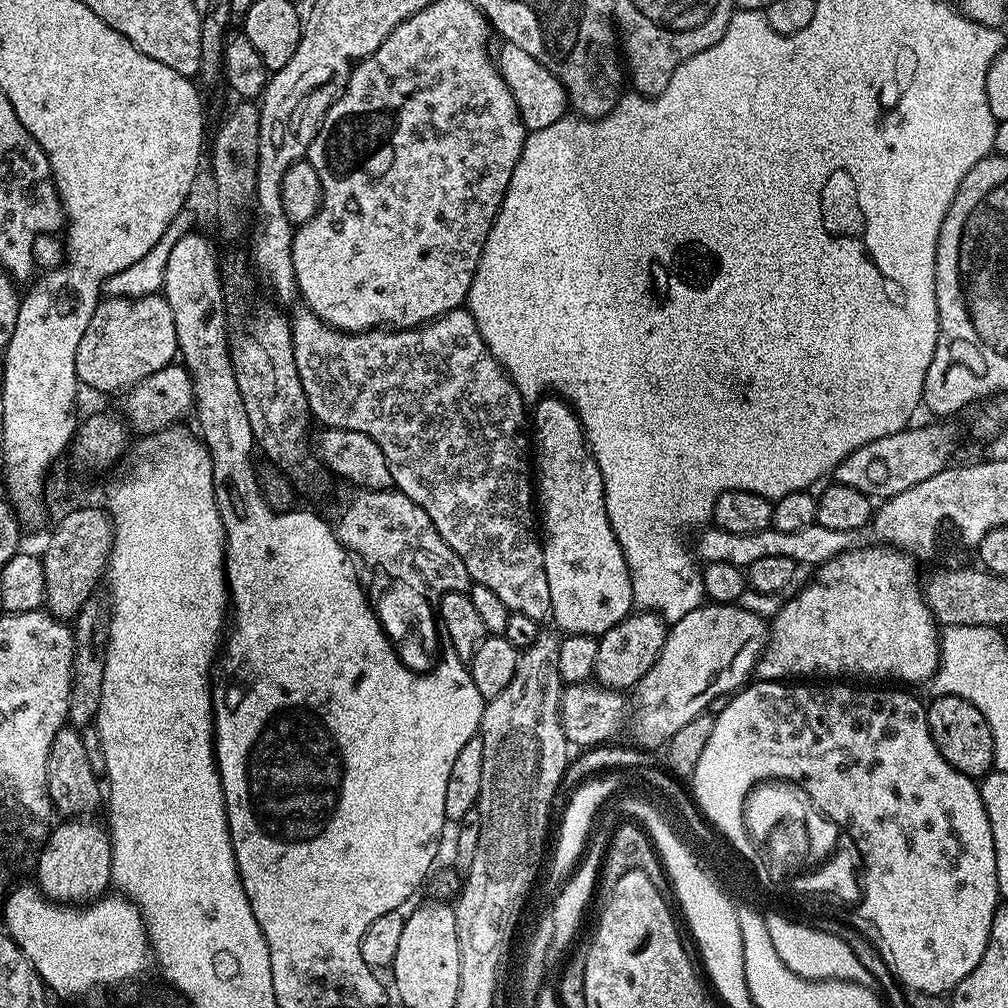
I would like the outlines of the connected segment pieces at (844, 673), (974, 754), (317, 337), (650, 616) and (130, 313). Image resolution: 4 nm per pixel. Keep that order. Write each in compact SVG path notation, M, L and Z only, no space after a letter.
M876 546L878 548L864 548L861 552L859 550L849 550L842 553L838 553L836 557L832 560L826 561L824 564L819 565L815 569L816 572L812 576L812 581L809 582L808 585L805 586L804 589L801 590L800 593L797 594L793 600L785 599L781 608L778 610L776 616L774 616L770 620L770 627L768 630L768 642L764 646L764 652L760 655L760 661L756 664L756 670L754 673L755 679L757 681L762 680L778 680L781 682L788 682L791 681L793 678L856 678L852 676L865 676L865 681L868 682L899 682L901 685L904 686L912 686L908 684L920 684L923 682L931 681L932 675L936 672L937 666L940 665L940 632L938 631L938 621L935 616L932 615L932 611L930 610L930 606L924 600L924 594L922 591L922 580L921 577L916 577L916 564L917 562L909 553L905 551L901 551L899 548L891 547L891 546Z
M938 696L927 705L928 725L930 734L934 738L934 746L962 774L973 778L983 778L993 771L992 759L994 758L994 738L990 734L990 726L986 718L982 718L982 710L966 698L957 696Z
M461 306L461 307L458 307L458 308L455 308L455 309L454 309L454 310L450 310L450 311L449 311L449 312L447 312L447 313L446 313L446 314L442 314L442 315L441 315L441 316L439 316L439 317L438 317L438 319L436 319L436 320L430 320L430 321L428 321L428 323L427 323L427 324L422 324L422 325L420 325L420 327L418 327L418 328L402 328L402 329L399 329L399 330L369 330L369 331L366 331L366 332L342 332L342 331L340 331L340 329L339 329L339 328L332 328L332 327L330 327L330 325L329 325L329 324L328 324L328 323L327 323L327 322L325 322L325 320L319 320L319 319L318 319L318 317L317 317L317 316L316 316L316 315L314 315L314 313L312 313L312 312L310 312L310 311L307 311L307 310L301 310L301 312L300 312L300 313L298 313L298 314L297 314L297 316L296 316L296 317L294 317L294 316L292 316L292 317L291 317L291 320L290 320L290 325L291 325L291 327L292 327L292 345L293 345L293 346L294 346L294 362L295 362L295 363L296 363L296 365L297 365L297 366L298 366L298 378L302 378L302 390L303 390L303 391L304 391L304 393L305 393L305 394L306 394L306 398L307 398L307 399L308 399L308 410L309 410L309 413L311 413L311 415L312 415L312 416L313 416L313 417L315 417L315 419L316 419L316 416L317 416L317 418L318 418L318 419L320 419L320 420L321 420L321 422L322 422L322 423L321 423L321 425L324 425L324 426L327 426L327 427L329 427L329 428L345 428L345 429L346 429L346 430L358 430L358 434L366 434L366 435L367 435L367 436L369 436L369 437L370 437L370 438L374 438L374 442L378 442L378 450L382 450L382 454L383 454L383 455L384 455L384 457L385 457L385 458L386 458L386 466L390 466L390 474L391 474L391 475L392 475L392 482L393 482L393 485L394 485L394 488L395 488L395 491L398 491L398 492L401 492L401 493L402 493L402 494L406 494L406 498L410 498L410 499L411 499L411 500L413 500L413 501L414 501L414 502L418 502L418 506L422 506L422 510L426 510L426 514L430 514L430 522L434 522L434 526L435 526L435 527L436 527L436 529L437 529L437 530L438 530L438 534L442 534L442 538L443 538L443 539L444 539L444 541L445 541L445 542L446 542L446 546L450 546L450 550L454 550L454 554L458 554L458 558L462 558L462 562L466 562L466 570L467 570L467 571L468 571L468 574L469 574L469 577L471 577L471 579L472 579L472 580L473 580L473 581L475 581L475 583L478 583L478 584L481 584L481 585L482 585L482 586L490 586L490 590L494 590L494 594L498 594L498 598L502 598L502 602L506 602L506 606L507 606L507 607L508 607L508 611L509 611L509 613L514 613L514 612L517 612L517 613L518 613L518 614L526 614L526 618L530 618L530 619L531 619L531 620L534 620L534 621L537 621L537 622L540 622L540 621L543 621L543 620L542 620L542 618L543 618L543 616L545 616L545 617L547 617L547 616L548 616L548 615L549 615L549 613L551 613L551 610L552 610L552 603L551 603L551 602L550 602L550 582L546 582L546 562L545 562L545 561L544 561L544 545L543 545L543 543L542 543L542 540L541 540L541 537L540 537L540 536L539 536L539 535L538 535L538 532L537 532L537 536L538 536L538 537L536 537L536 532L535 532L535 530L534 530L534 529L532 529L532 520L533 520L533 524L534 524L534 476L533 476L533 473L532 473L532 472L531 472L531 471L530 471L530 436L529 436L529 433L528 433L528 432L527 432L527 431L526 431L526 412L525 412L525 416L524 416L524 408L526 408L526 401L525 401L525 400L523 400L523 398L521 398L521 396L520 396L520 392L519 392L519 390L517 390L517 389L516 389L516 387L515 387L515 386L514 386L514 382L513 382L513 381L512 381L512 379L510 379L510 377L509 377L509 376L508 376L508 371L506 371L506 369L504 369L504 368L503 368L503 366L501 366L501 365L500 365L500 363L499 363L499 362L497 362L497 361L496 361L496 359L495 359L495 358L494 358L494 354L490 354L490 350L489 350L489 349L488 349L488 347L487 347L487 346L486 346L486 342L485 342L485 341L484 341L484 339L483 339L483 338L482 338L482 334L481 334L481 333L480 333L480 331L479 331L479 330L478 330L478 326L477 326L477 325L476 325L476 323L475 323L475 322L474 322L474 318L473 318L473 317L472 317L472 316L471 316L471 314L469 314L469 313L468 313L468 309L467 309L467 307L464 307L464 306Z
M636 610L618 626L610 626L598 639L598 658L594 661L592 675L595 683L616 692L635 689L636 683L644 677L646 670L654 666L658 654L668 636L669 625L654 612Z
M163 295L151 296L113 296L101 301L94 310L94 318L90 318L90 326L86 326L86 334L82 334L82 342L78 342L76 355L76 379L81 385L93 388L96 392L123 393L132 388L142 378L162 370L177 359L176 331L174 330L174 314L170 314L170 306Z

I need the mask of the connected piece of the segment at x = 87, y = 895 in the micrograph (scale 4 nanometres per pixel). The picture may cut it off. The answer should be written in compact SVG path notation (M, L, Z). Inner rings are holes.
M68 818L51 829L48 839L45 840L43 848L40 849L35 861L36 868L35 883L41 892L50 900L61 904L83 906L93 900L100 899L109 891L112 883L112 838L109 829L103 823L95 824L92 818Z

